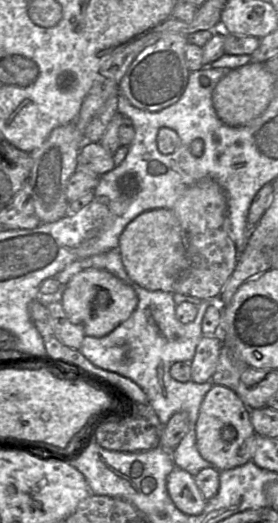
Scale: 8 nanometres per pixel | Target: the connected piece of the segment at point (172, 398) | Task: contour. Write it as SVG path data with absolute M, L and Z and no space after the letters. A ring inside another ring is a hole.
M118 249L74 261L54 278L63 287L74 275L88 268L106 270L130 285L138 295L138 305L131 316L108 335L101 338L85 336L79 351L95 366L129 378L140 386L162 425L166 425L175 413L187 412L189 431L172 452L175 467L185 470L193 477L202 469L212 467L212 464L204 460L197 449L195 432L199 409L205 395L212 388L212 381L203 384L191 380L181 383L171 377L170 367L175 362L192 362L196 347L203 337L202 321L206 310L213 302L217 303L217 300L202 300L196 318L191 323L181 323L176 318L177 305L173 293L149 291L133 282L125 270Z

